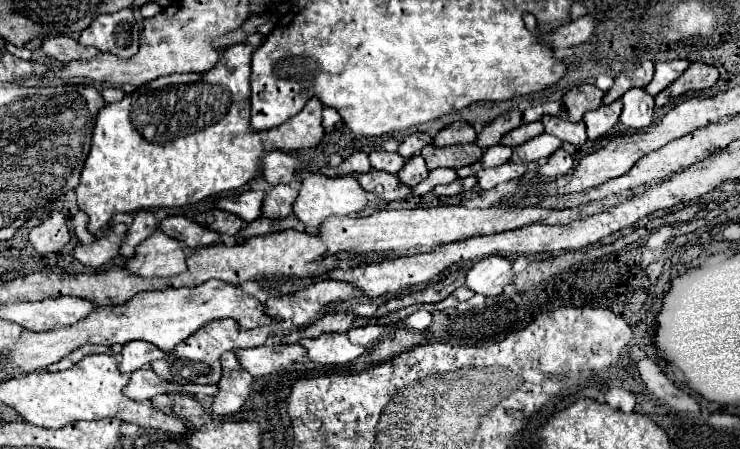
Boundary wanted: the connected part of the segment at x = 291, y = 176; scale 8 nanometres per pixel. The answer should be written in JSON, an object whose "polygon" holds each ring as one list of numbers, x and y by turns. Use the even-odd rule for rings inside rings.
{"polygon":[[272,151,268,155,264,155,262,159,262,173,264,179,270,185,280,185,280,183,294,183,296,181,296,171,304,169,304,165,300,163,300,159,290,157,282,151]]}

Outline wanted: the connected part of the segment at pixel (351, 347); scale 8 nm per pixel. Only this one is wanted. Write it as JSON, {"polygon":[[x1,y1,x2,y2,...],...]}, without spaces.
{"polygon":[[328,333,316,339,300,339,300,345,306,347,306,357,320,365,342,365,364,353,364,347,350,343,346,333]]}

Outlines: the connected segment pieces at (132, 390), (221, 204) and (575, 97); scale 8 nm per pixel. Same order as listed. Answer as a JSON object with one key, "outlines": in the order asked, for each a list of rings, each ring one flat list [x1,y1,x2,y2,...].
{"outlines":[[[138,369,130,375,130,383,124,387,124,395,136,401,148,401,158,393,178,393,180,385,160,379,152,369]],[[246,191,240,193,238,197,222,197,214,203,214,207,240,215,240,219,250,223,258,219,262,213,262,199,264,199,264,191]],[[580,85,570,89,562,101,566,105,566,113,570,121,582,121,586,111,598,109,602,105,604,93,596,85]]]}

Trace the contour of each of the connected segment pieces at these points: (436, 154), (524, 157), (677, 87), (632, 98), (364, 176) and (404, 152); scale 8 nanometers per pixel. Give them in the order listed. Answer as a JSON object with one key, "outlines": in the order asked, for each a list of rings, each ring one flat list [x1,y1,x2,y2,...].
{"outlines":[[[474,143,470,145,452,145,452,147,434,147,426,145,422,149,422,157,426,159,428,169,438,169,438,167,452,167,460,169,464,165,470,165,482,157,482,149]],[[542,133,530,141,526,141,524,145,514,147,514,153,510,157,512,163,530,163,530,161,544,161,546,157,550,157,558,147,562,145,560,139]],[[692,63,668,89,664,89,656,97,656,107,662,107,668,103,670,97,678,97,686,91,700,91,710,89,718,81,718,69,704,63]],[[630,89,622,95,622,115,620,123,626,127,648,127,654,115,654,97,648,95,644,89]],[[368,171,368,173,358,173,354,175,356,181,362,185,364,191,384,199,384,201,396,201,396,199,404,199,410,195,410,187,406,187,404,183,398,181,396,175,392,173,384,173,384,171]],[[408,135,404,137,404,141,400,143,398,147,398,153,404,157,404,159,410,159,412,155,420,155,420,149,424,147,424,143,418,139,418,135]]]}

